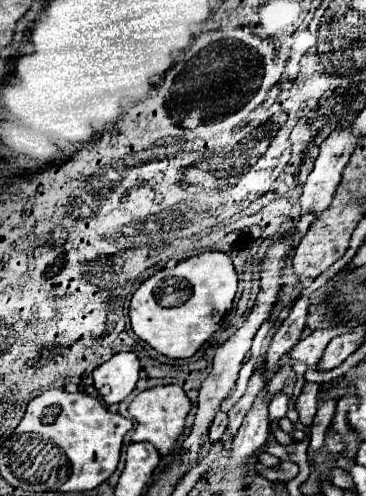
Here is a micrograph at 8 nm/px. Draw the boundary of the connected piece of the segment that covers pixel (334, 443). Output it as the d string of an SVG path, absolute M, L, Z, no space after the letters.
M330 429L328 431L328 441L326 441L326 447L324 447L326 451L330 451L332 455L338 455L338 453L342 453L344 451L344 445L340 443L340 439L338 439L338 435Z

